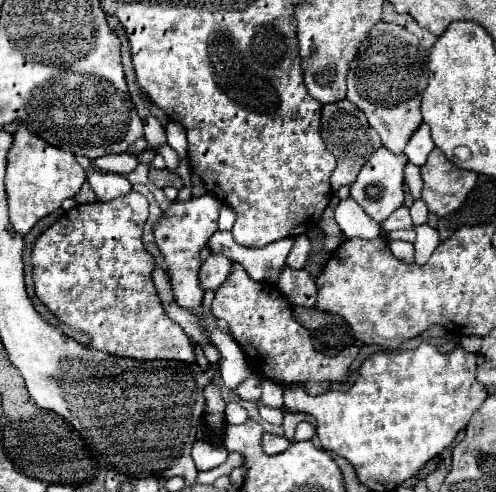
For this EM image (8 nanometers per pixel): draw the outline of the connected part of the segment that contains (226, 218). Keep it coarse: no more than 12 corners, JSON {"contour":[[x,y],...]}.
{"contour":[[221,207],[219,231],[233,227],[233,209]]}

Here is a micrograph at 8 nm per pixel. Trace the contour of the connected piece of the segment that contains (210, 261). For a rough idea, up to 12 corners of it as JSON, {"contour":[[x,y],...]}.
{"contour":[[209,255],[199,269],[199,283],[215,291],[229,275],[227,257]]}

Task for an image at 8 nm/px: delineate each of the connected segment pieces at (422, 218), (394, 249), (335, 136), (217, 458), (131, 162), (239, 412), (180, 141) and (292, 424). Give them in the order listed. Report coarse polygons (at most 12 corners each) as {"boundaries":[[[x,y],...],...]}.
{"boundaries":[[[413,201],[409,207],[413,223],[421,225],[427,221],[425,201]],[[391,241],[391,253],[399,261],[413,261],[413,245]],[[347,99],[323,105],[321,137],[337,157],[333,191],[381,147]],[[207,441],[193,445],[193,461],[199,471],[219,467],[227,459],[225,447]],[[129,153],[97,157],[93,165],[105,173],[129,173],[137,159]],[[227,403],[225,419],[231,425],[247,421],[239,403]],[[167,125],[167,145],[179,157],[187,156],[188,142],[183,125]],[[285,413],[285,437],[293,437],[297,423],[308,421],[315,428],[315,419],[305,413]]]}

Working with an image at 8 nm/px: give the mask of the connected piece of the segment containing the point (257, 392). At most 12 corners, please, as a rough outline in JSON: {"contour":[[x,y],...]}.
{"contour":[[251,375],[237,393],[245,401],[259,401],[261,381]]}

